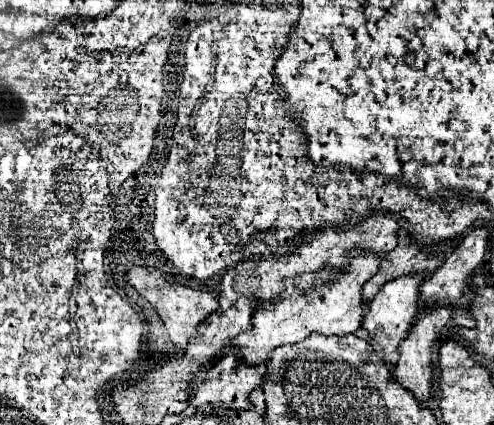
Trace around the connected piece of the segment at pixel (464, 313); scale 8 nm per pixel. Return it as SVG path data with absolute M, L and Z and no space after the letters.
M457 308L452 316L453 325L466 328L472 328L476 325L474 319L466 308Z

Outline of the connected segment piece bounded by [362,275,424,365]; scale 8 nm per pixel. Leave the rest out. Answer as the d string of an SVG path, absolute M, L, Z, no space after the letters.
M404 275L398 277L386 285L382 285L382 289L378 291L378 295L372 299L368 315L362 321L362 329L368 331L370 335L370 343L382 351L384 359L394 365L398 361L398 343L404 339L404 335L408 333L410 325L414 323L416 317L416 309L420 303L420 283L424 281L422 275Z

